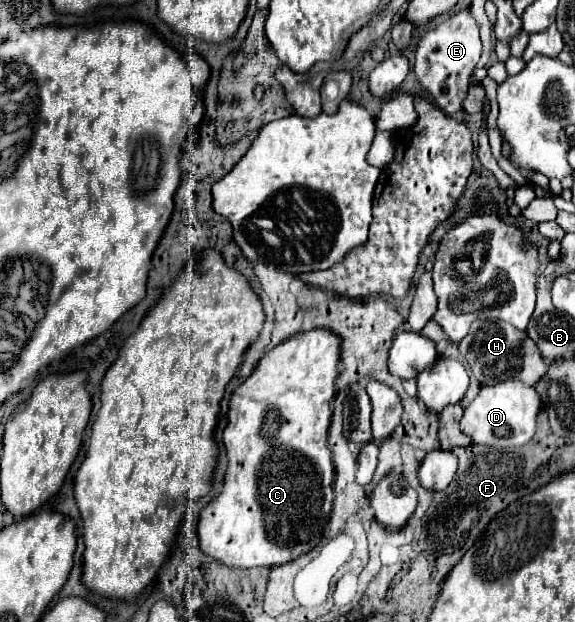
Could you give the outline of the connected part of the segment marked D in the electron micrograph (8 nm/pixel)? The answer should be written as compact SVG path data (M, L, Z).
M507 380L493 386L483 386L475 400L465 408L461 418L461 430L473 438L475 444L487 444L493 448L509 450L513 446L527 444L535 434L535 418L541 410L541 400L535 388L519 382Z

